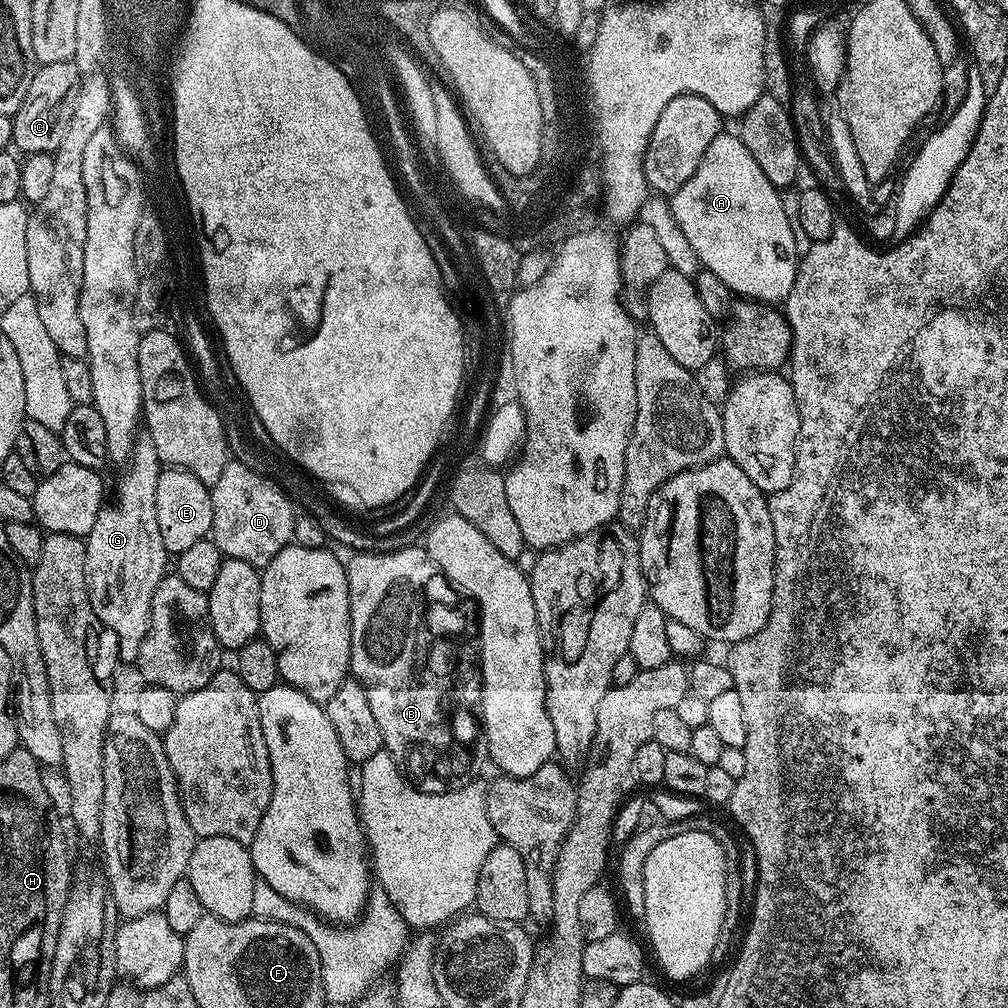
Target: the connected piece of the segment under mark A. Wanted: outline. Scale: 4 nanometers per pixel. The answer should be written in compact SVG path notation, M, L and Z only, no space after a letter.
M724 130L706 146L698 170L672 195L670 203L701 265L718 277L729 293L776 306L787 300L798 263L798 232L780 196L739 135Z

